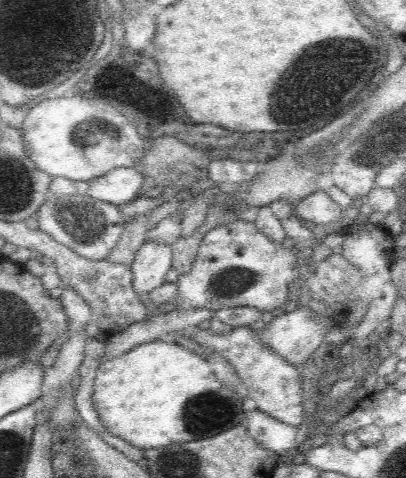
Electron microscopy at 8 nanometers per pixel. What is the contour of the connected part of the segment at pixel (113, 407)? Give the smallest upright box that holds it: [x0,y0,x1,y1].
[92,340,246,449]

